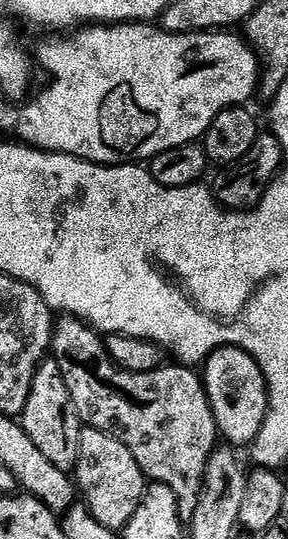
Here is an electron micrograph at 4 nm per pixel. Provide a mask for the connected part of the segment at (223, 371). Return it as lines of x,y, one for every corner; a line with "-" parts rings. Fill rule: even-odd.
231,345
216,349
207,358
201,369
203,385
207,388
207,398
219,428
219,436
232,447
250,446
257,439
269,411
267,380
263,369
243,349

